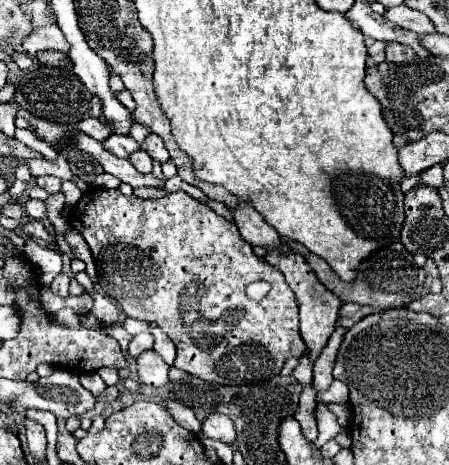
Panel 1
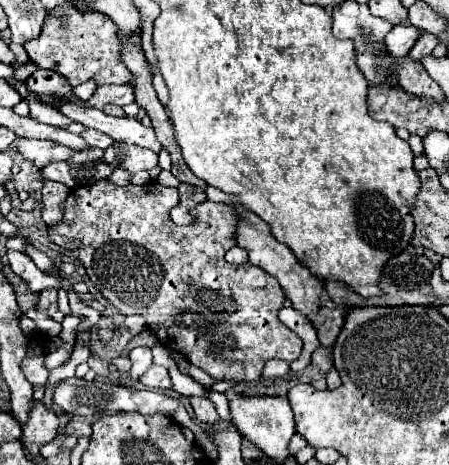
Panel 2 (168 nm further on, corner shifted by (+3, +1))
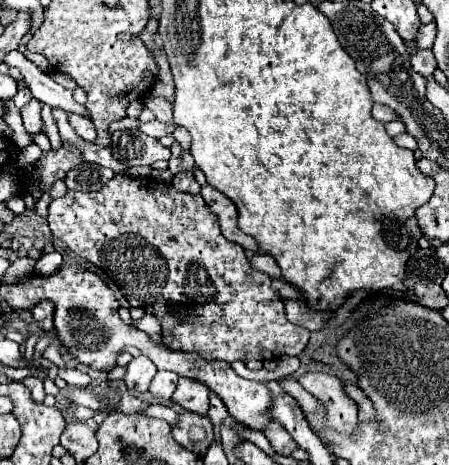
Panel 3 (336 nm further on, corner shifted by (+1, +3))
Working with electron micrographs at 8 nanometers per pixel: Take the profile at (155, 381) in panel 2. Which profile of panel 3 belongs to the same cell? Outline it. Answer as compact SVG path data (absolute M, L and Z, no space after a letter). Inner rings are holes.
M157 371L157 375L153 377L153 381L149 385L149 391L159 399L171 399L175 387L177 387L177 373Z

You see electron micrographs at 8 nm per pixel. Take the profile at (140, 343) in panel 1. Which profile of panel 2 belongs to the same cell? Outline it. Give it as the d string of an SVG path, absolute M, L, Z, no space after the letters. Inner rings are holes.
M135 347L131 353L129 353L131 361L133 361L133 367L129 371L129 377L131 381L139 381L139 377L151 367L153 363L153 355L151 355L151 349L149 347Z

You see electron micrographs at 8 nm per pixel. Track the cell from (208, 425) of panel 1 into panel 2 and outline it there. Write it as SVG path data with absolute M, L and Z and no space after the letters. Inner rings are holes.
M189 397L189 403L191 403L191 407L193 407L193 411L201 423L213 425L219 421L215 405L207 397Z

